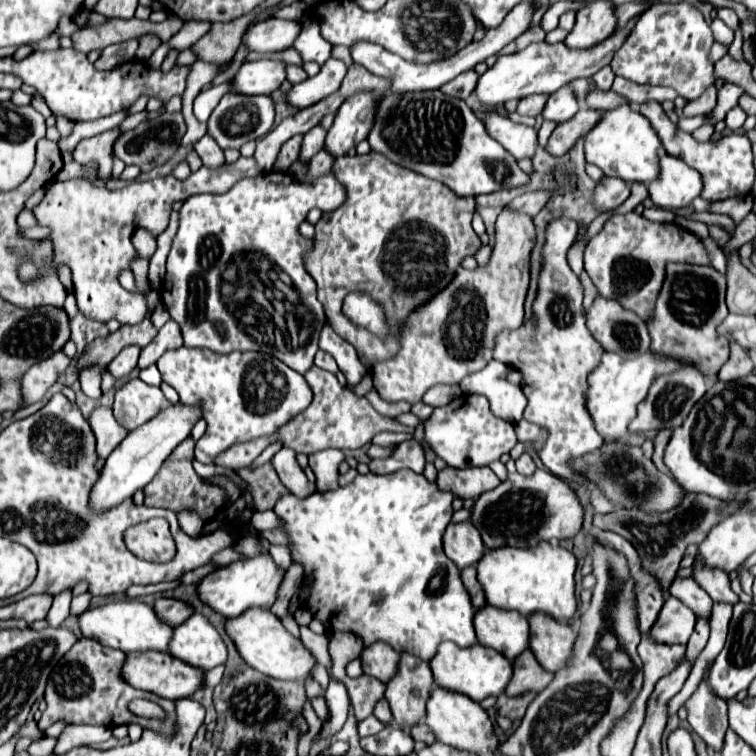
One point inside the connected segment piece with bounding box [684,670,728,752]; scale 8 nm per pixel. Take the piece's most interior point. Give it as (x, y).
(707, 715)

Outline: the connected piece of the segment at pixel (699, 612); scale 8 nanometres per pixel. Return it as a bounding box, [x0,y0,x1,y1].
[670,578,714,618]

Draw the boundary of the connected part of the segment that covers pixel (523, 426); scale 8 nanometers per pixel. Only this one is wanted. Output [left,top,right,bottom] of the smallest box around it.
[514,420,548,450]

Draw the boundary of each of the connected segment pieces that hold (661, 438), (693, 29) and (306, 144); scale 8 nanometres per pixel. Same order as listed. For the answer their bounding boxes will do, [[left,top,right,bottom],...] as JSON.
[[652,428,672,474],[612,2,714,100],[298,126,326,164]]

